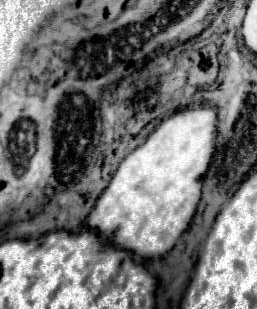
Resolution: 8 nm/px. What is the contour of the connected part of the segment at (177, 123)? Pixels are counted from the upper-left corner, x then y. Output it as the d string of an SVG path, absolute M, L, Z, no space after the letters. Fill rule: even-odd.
M208 103L182 107L160 121L160 125L146 137L142 145L138 145L118 167L114 173L110 185L104 189L104 193L98 197L94 209L88 215L88 225L100 235L106 235L108 241L114 245L120 245L128 251L134 251L138 257L152 259L166 255L178 237L186 231L190 219L194 217L194 211L200 201L202 191L202 179L208 171L208 165L212 161L214 149L216 149L216 123L218 113L216 107Z

